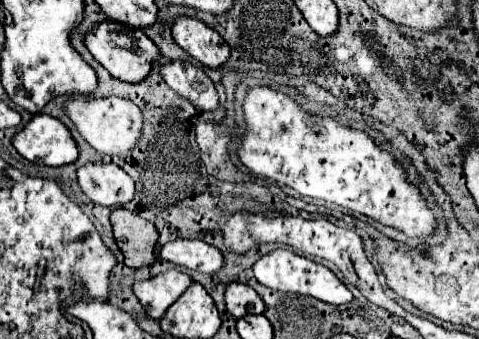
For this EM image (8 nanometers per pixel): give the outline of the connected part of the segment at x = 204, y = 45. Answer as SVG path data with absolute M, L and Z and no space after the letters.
M179 18L173 24L173 40L197 62L201 62L207 68L219 68L223 66L229 56L231 48L229 44L209 26L205 26L201 20L195 18Z

